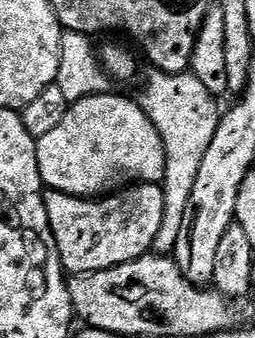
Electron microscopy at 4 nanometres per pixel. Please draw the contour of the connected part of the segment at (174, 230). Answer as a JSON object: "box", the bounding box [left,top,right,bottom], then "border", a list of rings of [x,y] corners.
{"box":[138,70,222,257],"border":[[[155,70],[151,74],[138,102],[154,122],[154,127],[158,129],[167,157],[166,173],[162,184],[164,188],[163,223],[158,229],[155,241],[152,242],[152,251],[155,255],[170,257],[175,254],[186,205],[189,204],[198,168],[206,149],[209,148],[210,141],[213,140],[214,133],[217,132],[222,113],[216,105],[217,98],[191,72],[166,75]]]}

